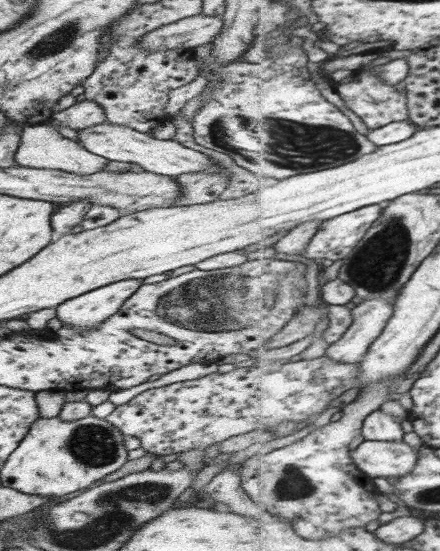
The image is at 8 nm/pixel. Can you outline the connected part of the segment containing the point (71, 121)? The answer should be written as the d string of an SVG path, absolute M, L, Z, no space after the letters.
M95 101L74 102L59 113L52 113L50 123L79 130L106 121L104 111Z

